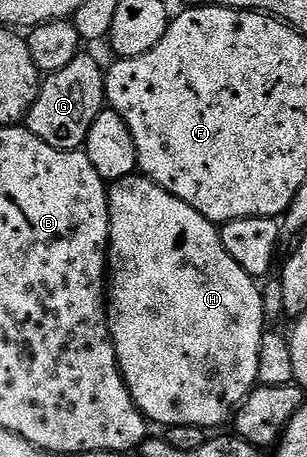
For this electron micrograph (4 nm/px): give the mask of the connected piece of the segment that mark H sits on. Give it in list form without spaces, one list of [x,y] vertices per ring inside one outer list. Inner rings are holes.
[[[135,173],[123,179],[113,180],[109,184],[110,197],[110,249],[108,252],[108,318],[110,335],[114,338],[114,348],[126,388],[130,390],[132,401],[146,416],[151,424],[159,423],[162,429],[176,425],[196,425],[213,429],[221,423],[229,424],[232,416],[250,396],[251,391],[259,386],[260,345],[266,323],[266,311],[262,308],[262,295],[258,292],[259,284],[228,253],[222,244],[219,228],[205,219],[200,212],[180,201],[172,193],[158,187],[141,173]]]

